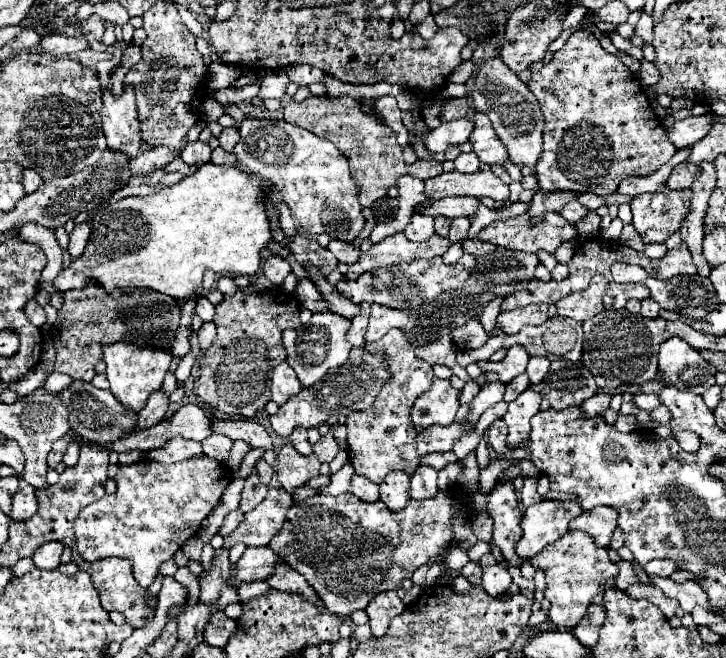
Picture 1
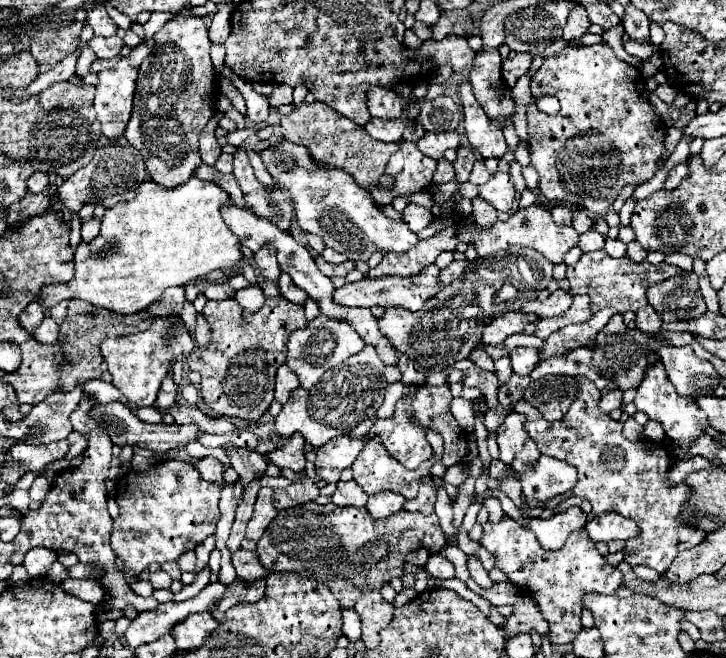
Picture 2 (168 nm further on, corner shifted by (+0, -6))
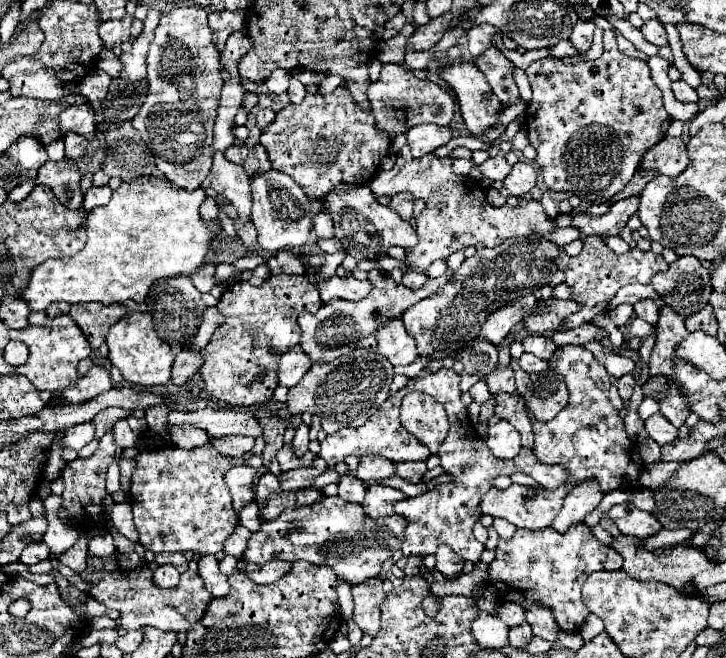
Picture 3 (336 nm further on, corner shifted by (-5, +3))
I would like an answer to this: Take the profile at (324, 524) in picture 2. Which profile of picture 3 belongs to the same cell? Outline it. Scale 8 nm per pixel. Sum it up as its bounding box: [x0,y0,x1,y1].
[243,496,405,586]

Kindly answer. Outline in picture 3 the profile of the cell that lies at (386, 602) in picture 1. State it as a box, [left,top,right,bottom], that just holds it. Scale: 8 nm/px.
[353,578,385,638]

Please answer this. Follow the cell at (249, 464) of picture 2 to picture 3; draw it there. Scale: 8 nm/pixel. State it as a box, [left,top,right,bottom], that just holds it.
[169,426,211,450]

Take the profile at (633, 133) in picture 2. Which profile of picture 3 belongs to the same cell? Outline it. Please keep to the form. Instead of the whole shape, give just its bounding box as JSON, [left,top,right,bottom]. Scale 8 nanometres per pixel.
[525,30,669,204]

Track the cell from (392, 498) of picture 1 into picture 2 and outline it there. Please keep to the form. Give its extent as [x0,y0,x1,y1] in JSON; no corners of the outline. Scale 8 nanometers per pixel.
[366,491,406,519]

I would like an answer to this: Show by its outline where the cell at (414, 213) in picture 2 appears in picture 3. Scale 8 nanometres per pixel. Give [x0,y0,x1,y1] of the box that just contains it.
[391,192,413,220]

